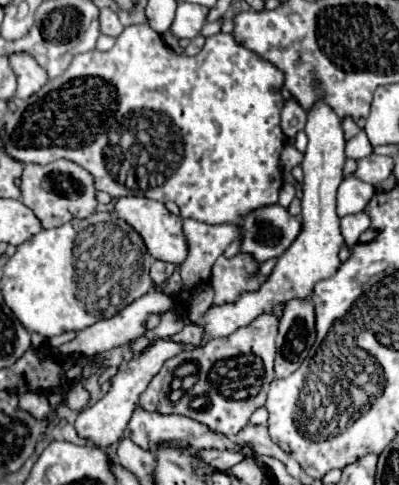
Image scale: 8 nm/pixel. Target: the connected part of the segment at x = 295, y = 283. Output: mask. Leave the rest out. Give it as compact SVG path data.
M319 100L307 110L305 134L309 138L309 144L305 150L305 158L301 162L305 172L303 200L301 200L301 206L303 206L301 232L291 244L291 248L287 248L287 252L279 256L277 266L273 268L269 280L259 288L259 292L247 292L233 304L209 308L209 312L199 322L205 328L205 342L211 338L229 336L237 328L247 326L261 312L269 312L277 302L289 302L295 296L307 298L313 292L313 286L319 280L335 274L341 264L337 254L339 254L339 248L343 246L343 236L339 230L339 216L335 212L335 202L337 202L335 196L343 180L343 164L345 164L345 152L343 152L345 138L343 138L341 118L333 112L331 106Z

